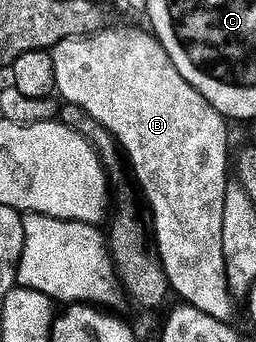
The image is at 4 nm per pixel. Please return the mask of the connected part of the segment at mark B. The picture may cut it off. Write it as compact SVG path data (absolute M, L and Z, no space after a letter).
M107 27L97 33L90 34L89 37L69 37L63 41L57 41L49 50L54 68L54 87L57 96L62 96L63 102L78 105L92 119L96 119L114 136L115 142L120 146L121 152L130 160L130 165L134 168L134 177L138 180L138 185L142 188L142 193L146 196L146 201L150 204L150 213L154 216L154 229L152 225L152 241L156 246L158 258L162 260L166 284L171 290L179 293L181 300L185 304L196 307L208 315L212 315L218 321L229 322L230 316L234 313L236 298L230 293L228 279L225 277L224 254L221 250L221 224L224 216L224 193L228 180L226 174L226 125L222 114L209 105L176 71L176 67L170 62L170 57L164 51L164 47L158 42L153 32L145 31L141 33L138 29L113 29Z

